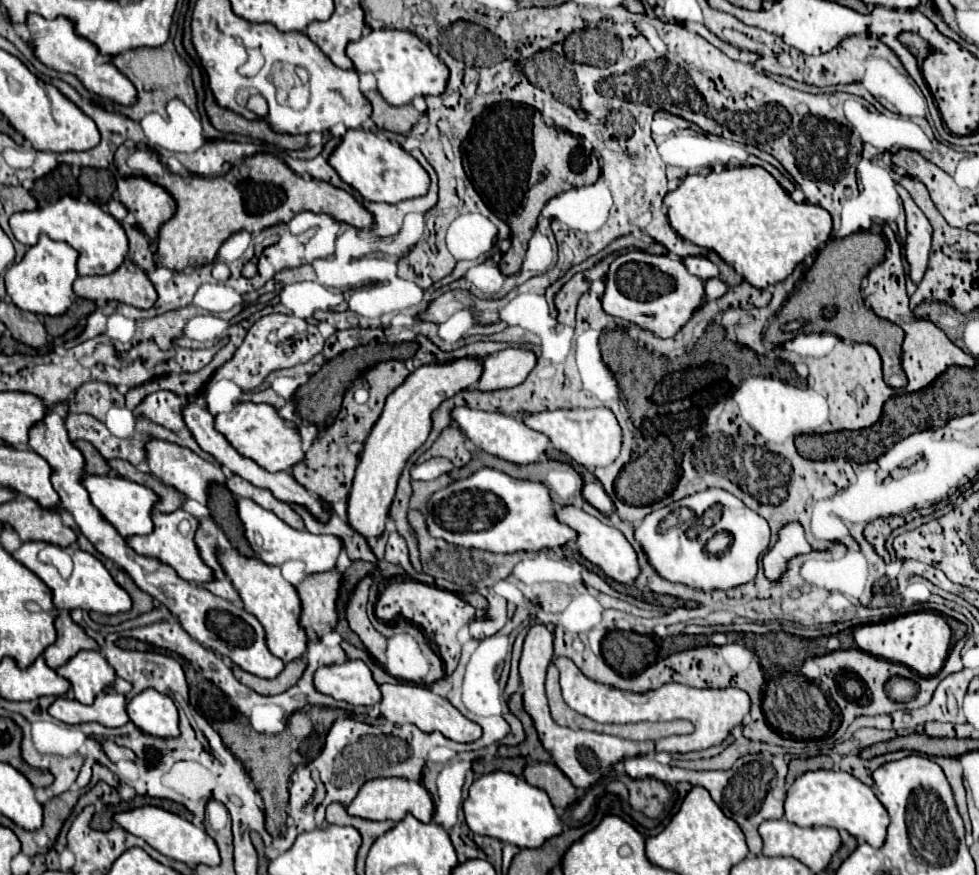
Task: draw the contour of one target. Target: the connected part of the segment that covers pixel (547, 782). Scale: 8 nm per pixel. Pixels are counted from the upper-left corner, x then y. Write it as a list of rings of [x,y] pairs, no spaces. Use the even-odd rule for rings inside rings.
[[[540,762],[524,768],[524,778],[528,784],[544,790],[556,810],[564,810],[578,800],[576,786],[564,776],[564,772],[552,762]]]

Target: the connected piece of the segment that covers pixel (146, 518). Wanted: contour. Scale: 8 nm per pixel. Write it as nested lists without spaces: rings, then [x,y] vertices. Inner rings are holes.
[[[106,474],[106,476],[88,476],[84,478],[84,486],[90,492],[90,500],[92,504],[102,512],[102,516],[124,536],[138,536],[138,534],[150,534],[154,530],[154,522],[152,522],[152,512],[154,512],[154,504],[160,500],[156,492],[152,492],[150,488],[136,484],[132,480],[120,478],[116,474]]]

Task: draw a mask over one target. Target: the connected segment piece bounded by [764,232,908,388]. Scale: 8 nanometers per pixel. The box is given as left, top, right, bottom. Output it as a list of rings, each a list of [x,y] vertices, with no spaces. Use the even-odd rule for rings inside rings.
[[[856,232],[846,238],[832,238],[824,244],[824,248],[818,252],[814,266],[806,274],[806,282],[798,288],[798,296],[792,296],[786,306],[770,320],[770,326],[766,330],[766,340],[772,344],[784,344],[790,332],[784,332],[780,324],[802,318],[806,322],[804,332],[832,332],[840,338],[850,338],[854,342],[868,342],[872,344],[884,362],[884,380],[892,388],[906,386],[906,374],[900,366],[900,356],[896,362],[896,348],[902,348],[904,330],[896,326],[894,322],[888,322],[880,316],[876,316],[870,308],[864,306],[860,284],[862,278],[868,274],[872,266],[876,266],[880,260],[884,260],[886,252],[886,240],[882,234],[876,232]],[[884,328],[884,336],[882,336]]]

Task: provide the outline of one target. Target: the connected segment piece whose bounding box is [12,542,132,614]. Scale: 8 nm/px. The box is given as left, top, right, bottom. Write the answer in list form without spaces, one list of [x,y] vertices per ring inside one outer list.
[[[24,542],[22,548],[16,550],[12,556],[44,580],[44,584],[54,592],[54,606],[58,610],[80,608],[80,610],[86,610],[86,612],[94,610],[94,612],[100,612],[100,614],[118,614],[118,612],[126,612],[126,610],[132,608],[132,600],[130,600],[128,592],[114,582],[114,578],[110,576],[110,572],[106,570],[106,566],[98,558],[94,558],[92,554],[88,554],[80,548],[74,548],[74,552],[72,552],[74,572],[68,580],[62,580],[60,574],[56,572],[56,568],[52,568],[48,564],[42,564],[38,560],[38,552],[42,548],[44,548],[44,542]]]

